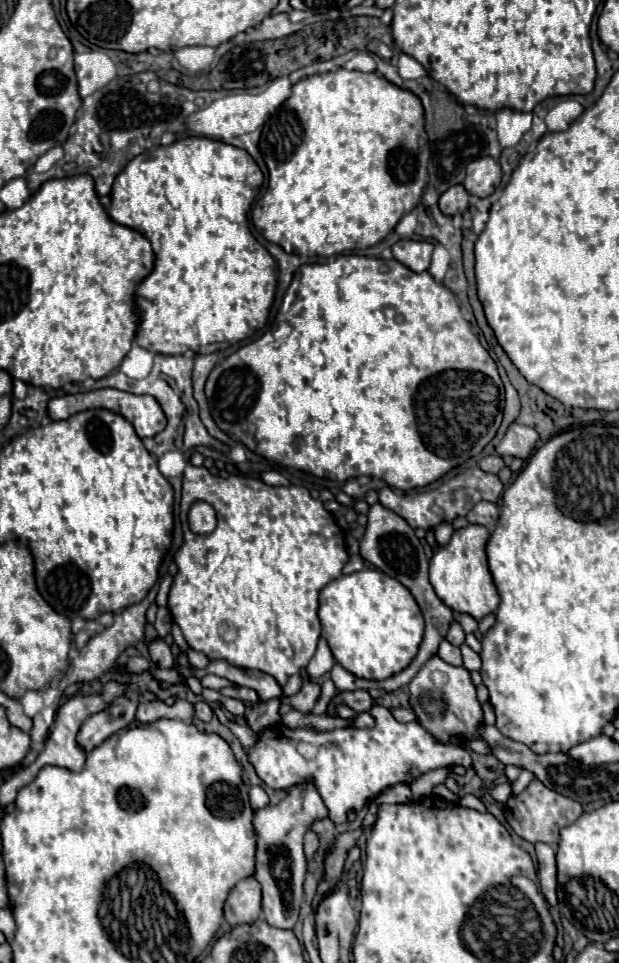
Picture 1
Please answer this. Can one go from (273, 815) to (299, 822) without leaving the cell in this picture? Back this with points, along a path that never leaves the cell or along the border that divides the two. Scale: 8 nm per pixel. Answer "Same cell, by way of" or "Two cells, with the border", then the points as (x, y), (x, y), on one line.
Same cell, by way of (286, 819)

